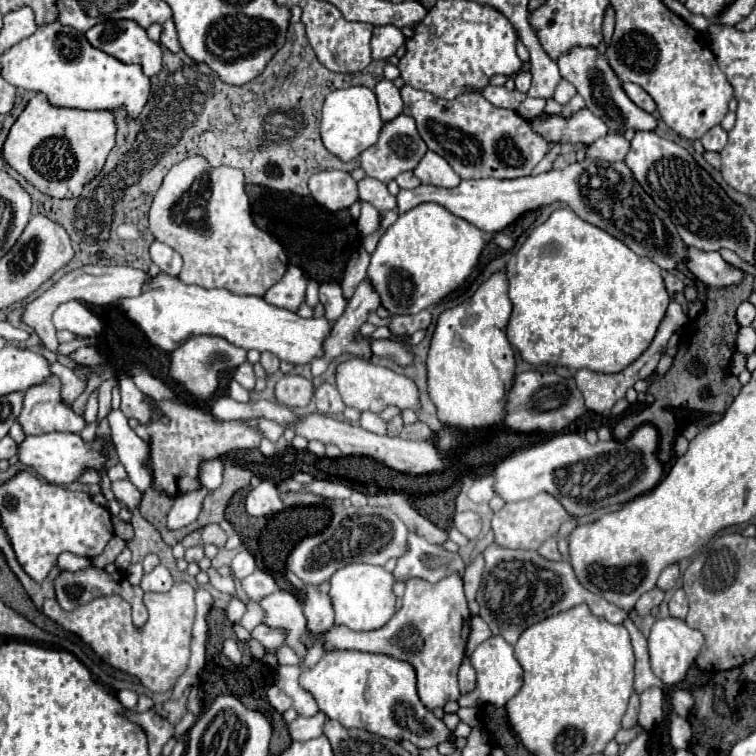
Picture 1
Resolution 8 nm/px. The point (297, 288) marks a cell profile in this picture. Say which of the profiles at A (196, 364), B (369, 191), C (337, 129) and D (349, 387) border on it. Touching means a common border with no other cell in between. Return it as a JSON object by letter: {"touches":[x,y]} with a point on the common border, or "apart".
{"A":"apart","B":"apart","C":"apart","D":"apart"}

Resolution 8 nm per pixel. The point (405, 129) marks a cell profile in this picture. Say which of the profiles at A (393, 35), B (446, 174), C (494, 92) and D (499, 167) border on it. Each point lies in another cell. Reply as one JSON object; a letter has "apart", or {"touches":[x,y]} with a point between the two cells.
{"A":"apart","B":{"touches":[419,160]},"C":"apart","D":{"touches":[417,129]}}

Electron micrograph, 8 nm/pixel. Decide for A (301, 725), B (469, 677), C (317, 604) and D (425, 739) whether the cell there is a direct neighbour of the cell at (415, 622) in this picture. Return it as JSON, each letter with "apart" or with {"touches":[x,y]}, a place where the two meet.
{"A":"apart","B":{"touches":[457,676]},"C":{"touches":[324,631]},"D":{"touches":[395,659]}}

